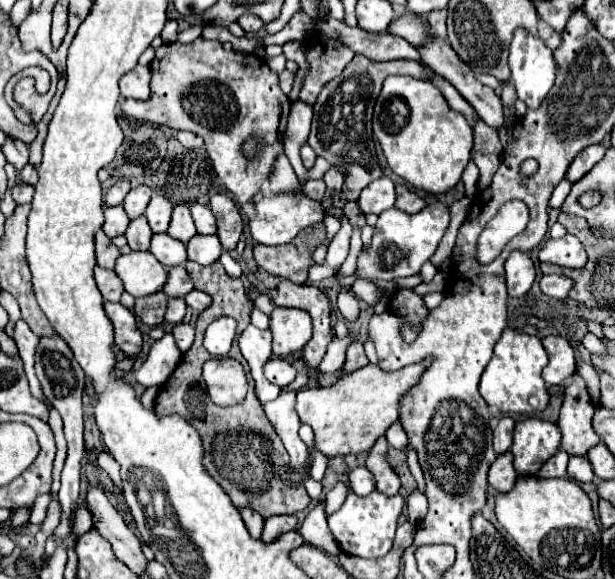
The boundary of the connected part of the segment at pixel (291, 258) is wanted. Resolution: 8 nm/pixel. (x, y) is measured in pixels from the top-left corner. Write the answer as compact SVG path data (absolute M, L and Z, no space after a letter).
M316 223L304 229L290 245L254 247L254 259L268 273L303 284L307 281L309 268L315 263L313 252L325 238L324 223Z

